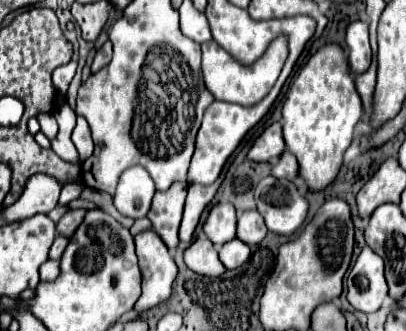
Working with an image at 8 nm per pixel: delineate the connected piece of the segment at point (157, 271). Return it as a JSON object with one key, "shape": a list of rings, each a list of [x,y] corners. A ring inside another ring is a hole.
{"shape":[[[142,230],[134,240],[142,270],[142,296],[132,310],[146,312],[170,296],[172,282],[176,278],[176,264],[162,238],[156,236],[154,230]]]}

